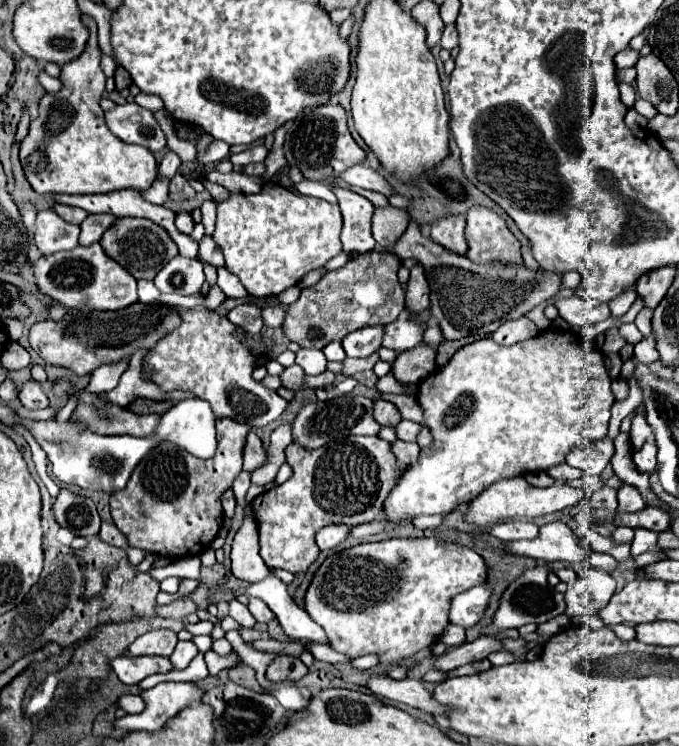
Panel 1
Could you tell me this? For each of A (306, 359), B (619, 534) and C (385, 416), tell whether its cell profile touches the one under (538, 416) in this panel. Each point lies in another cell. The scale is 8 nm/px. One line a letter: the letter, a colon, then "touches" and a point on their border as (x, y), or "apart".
A: apart
B: apart
C: apart

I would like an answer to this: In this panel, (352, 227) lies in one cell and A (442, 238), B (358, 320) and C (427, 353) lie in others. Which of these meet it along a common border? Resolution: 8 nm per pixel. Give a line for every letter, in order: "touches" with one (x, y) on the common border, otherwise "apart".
A: apart
B: touches (363, 252)
C: apart

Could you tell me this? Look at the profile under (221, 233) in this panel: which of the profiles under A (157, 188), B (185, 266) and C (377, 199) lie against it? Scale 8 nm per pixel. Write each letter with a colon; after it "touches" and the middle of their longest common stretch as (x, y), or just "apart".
A: apart
B: apart
C: apart

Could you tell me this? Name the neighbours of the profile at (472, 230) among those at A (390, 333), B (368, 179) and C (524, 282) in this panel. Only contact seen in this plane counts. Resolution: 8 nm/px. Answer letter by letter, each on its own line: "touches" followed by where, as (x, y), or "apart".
A: apart
B: apart
C: touches (492, 263)

